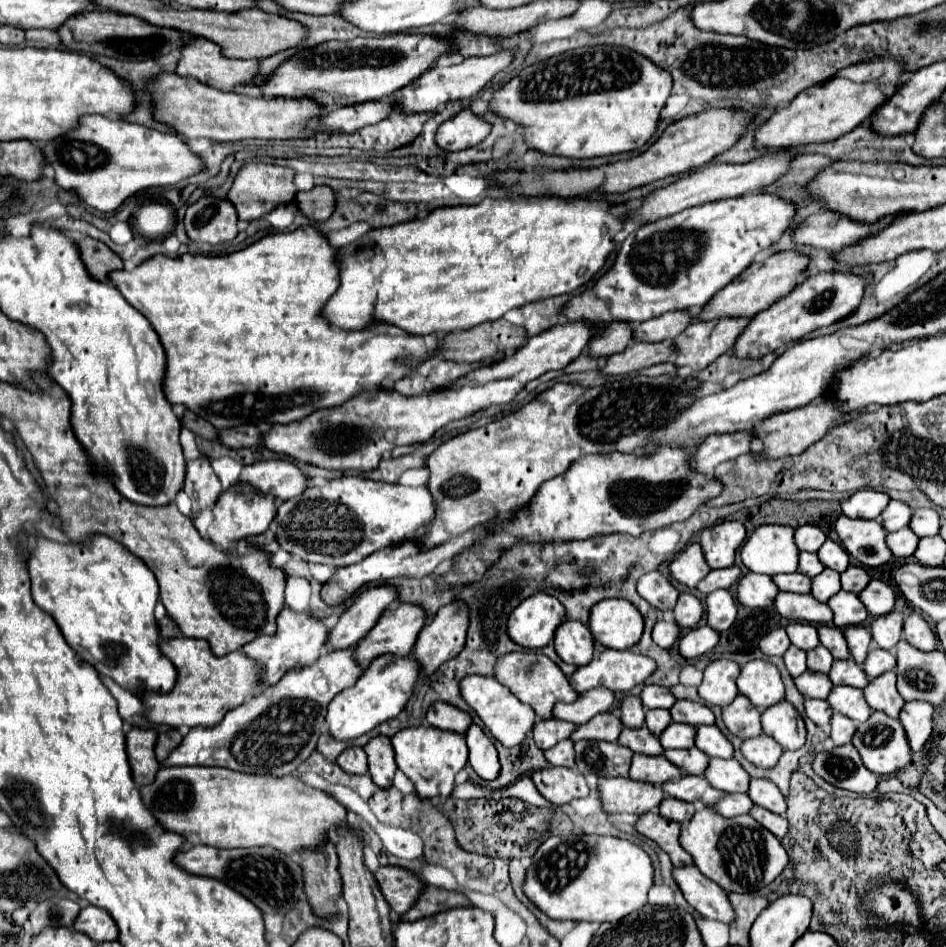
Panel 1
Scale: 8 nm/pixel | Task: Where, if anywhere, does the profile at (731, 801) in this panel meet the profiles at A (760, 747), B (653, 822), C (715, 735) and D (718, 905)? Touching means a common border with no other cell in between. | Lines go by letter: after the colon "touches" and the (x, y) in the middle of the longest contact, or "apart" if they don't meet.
A: apart
B: apart
C: apart
D: apart

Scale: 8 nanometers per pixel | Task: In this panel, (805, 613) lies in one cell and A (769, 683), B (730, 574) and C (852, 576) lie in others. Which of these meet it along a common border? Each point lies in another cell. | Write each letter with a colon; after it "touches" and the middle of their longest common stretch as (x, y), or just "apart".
A: apart
B: apart
C: apart

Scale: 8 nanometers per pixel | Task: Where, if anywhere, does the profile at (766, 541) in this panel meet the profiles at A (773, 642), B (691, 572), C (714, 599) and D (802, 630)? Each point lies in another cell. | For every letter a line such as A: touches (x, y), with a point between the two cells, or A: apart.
A: apart
B: apart
C: apart
D: apart

